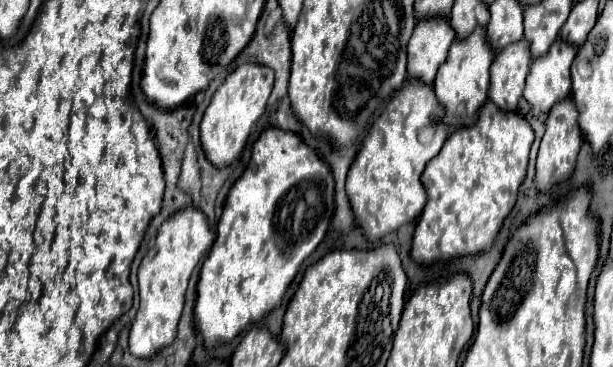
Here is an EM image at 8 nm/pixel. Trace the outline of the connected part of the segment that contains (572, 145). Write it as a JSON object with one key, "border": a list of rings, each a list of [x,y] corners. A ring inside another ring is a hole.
{"border":[[[566,96],[564,100],[560,100],[558,104],[552,106],[552,110],[548,112],[548,118],[546,118],[546,134],[540,142],[538,160],[536,160],[536,186],[538,186],[538,190],[546,192],[554,184],[566,180],[572,174],[580,146],[582,146],[582,132],[578,128],[578,110],[576,110],[574,100],[570,96]]]}

